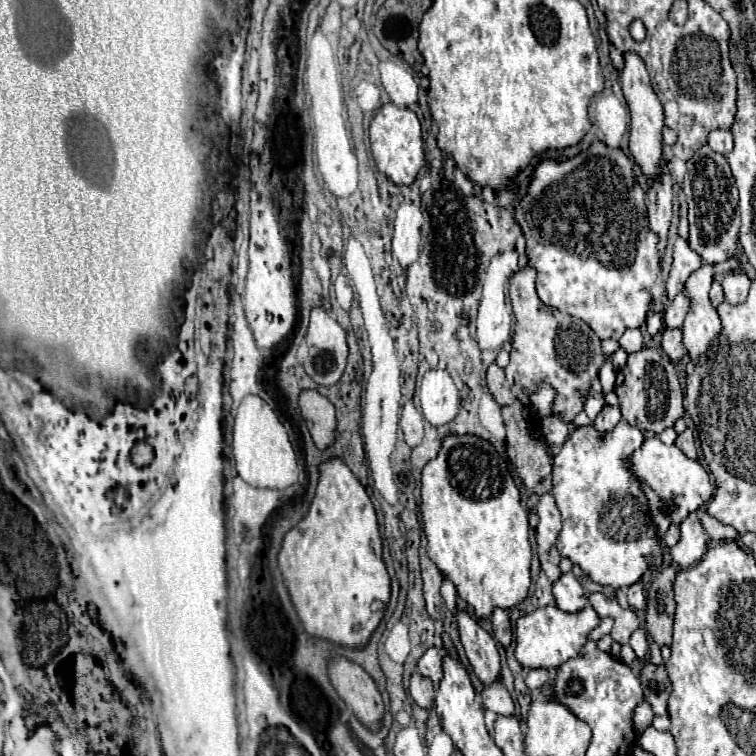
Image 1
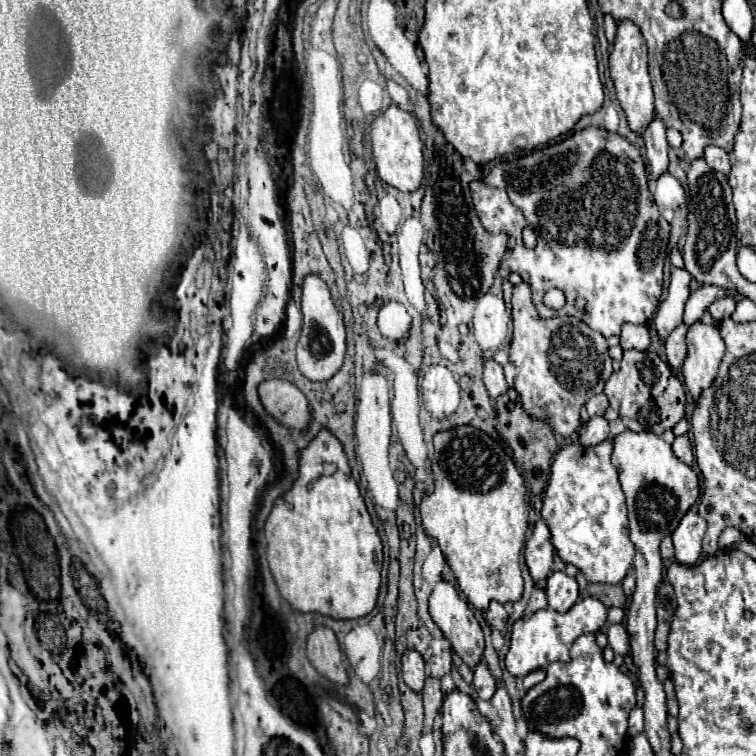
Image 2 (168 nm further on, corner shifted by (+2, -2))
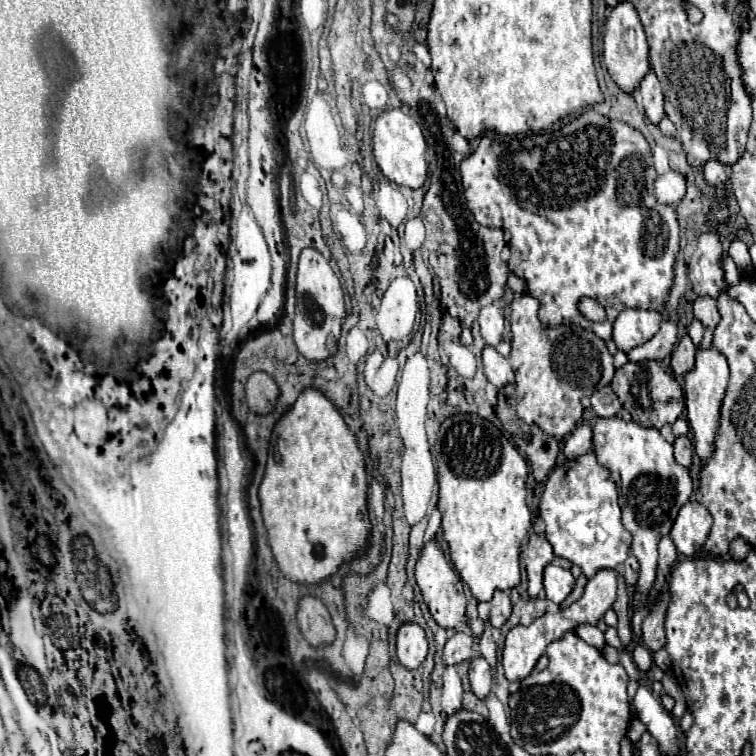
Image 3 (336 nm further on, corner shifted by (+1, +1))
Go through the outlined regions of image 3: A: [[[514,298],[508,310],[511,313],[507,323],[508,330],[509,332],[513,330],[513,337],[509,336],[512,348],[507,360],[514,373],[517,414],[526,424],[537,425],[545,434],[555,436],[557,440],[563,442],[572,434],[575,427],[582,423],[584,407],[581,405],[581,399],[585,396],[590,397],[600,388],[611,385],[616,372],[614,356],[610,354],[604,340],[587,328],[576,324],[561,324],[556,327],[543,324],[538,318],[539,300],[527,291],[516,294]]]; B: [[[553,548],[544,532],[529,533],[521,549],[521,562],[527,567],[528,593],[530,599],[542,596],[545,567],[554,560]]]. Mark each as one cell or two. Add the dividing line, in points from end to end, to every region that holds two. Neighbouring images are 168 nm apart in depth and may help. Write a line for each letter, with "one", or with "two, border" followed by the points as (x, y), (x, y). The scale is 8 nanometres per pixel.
A: one
B: one

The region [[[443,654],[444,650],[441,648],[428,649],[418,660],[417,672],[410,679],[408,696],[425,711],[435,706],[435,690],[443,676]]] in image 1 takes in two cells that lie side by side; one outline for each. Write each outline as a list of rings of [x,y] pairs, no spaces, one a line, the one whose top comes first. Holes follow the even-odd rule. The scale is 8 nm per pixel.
[[[432,647],[422,655],[417,663],[417,673],[432,680],[436,689],[443,676],[443,654],[443,649]]]
[[[414,672],[410,679],[410,691],[408,696],[418,707],[429,711],[435,706],[435,685],[428,677],[423,677],[420,673]]]

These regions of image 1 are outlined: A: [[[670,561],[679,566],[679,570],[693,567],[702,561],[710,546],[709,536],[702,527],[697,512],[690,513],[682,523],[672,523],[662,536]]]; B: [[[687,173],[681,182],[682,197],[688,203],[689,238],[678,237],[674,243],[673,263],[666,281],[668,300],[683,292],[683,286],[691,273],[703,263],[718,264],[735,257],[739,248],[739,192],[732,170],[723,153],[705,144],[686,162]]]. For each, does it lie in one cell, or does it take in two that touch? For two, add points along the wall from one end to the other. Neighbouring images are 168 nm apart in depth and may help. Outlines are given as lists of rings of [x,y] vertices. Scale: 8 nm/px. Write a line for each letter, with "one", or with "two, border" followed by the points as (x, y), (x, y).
A: two, border (680, 524), (678, 540), (667, 549)
B: two, border (689, 238), (689, 244), (703, 262)

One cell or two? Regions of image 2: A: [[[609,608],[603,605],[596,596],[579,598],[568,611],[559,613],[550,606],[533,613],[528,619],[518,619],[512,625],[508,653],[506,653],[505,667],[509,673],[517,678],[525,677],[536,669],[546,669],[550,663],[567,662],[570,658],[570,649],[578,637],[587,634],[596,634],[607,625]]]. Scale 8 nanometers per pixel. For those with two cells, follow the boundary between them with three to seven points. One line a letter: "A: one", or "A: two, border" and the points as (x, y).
A: one

